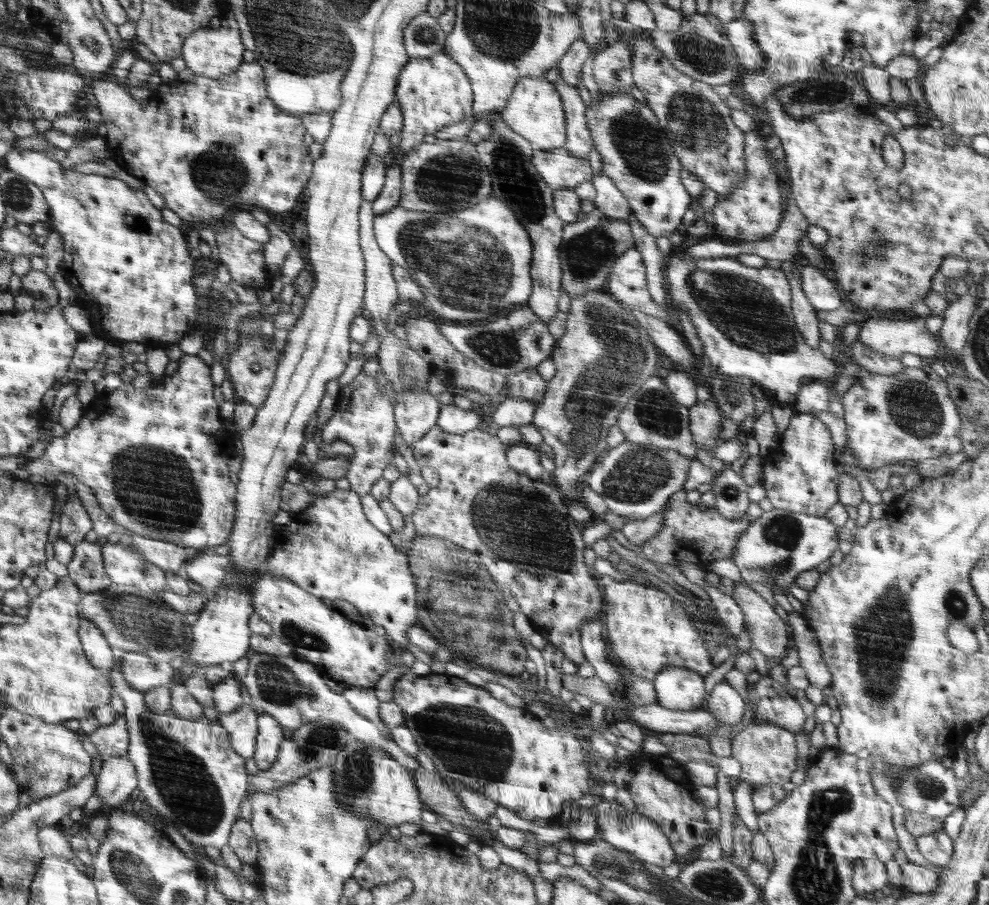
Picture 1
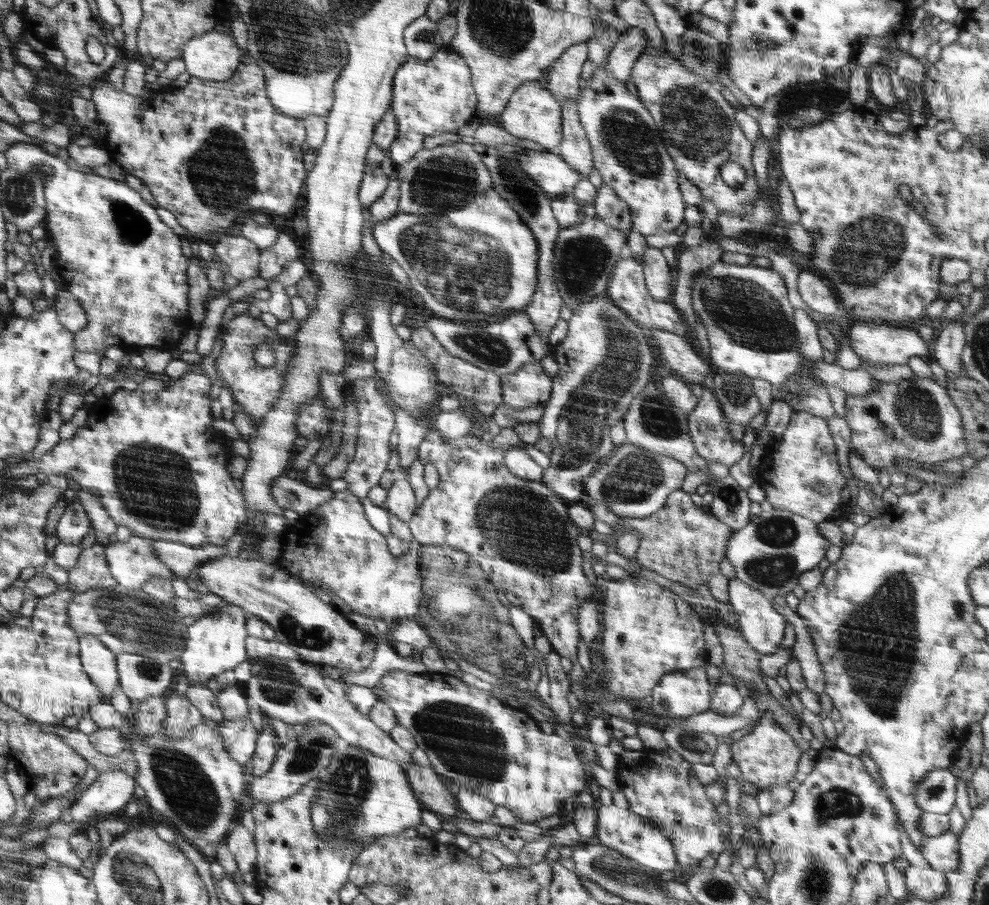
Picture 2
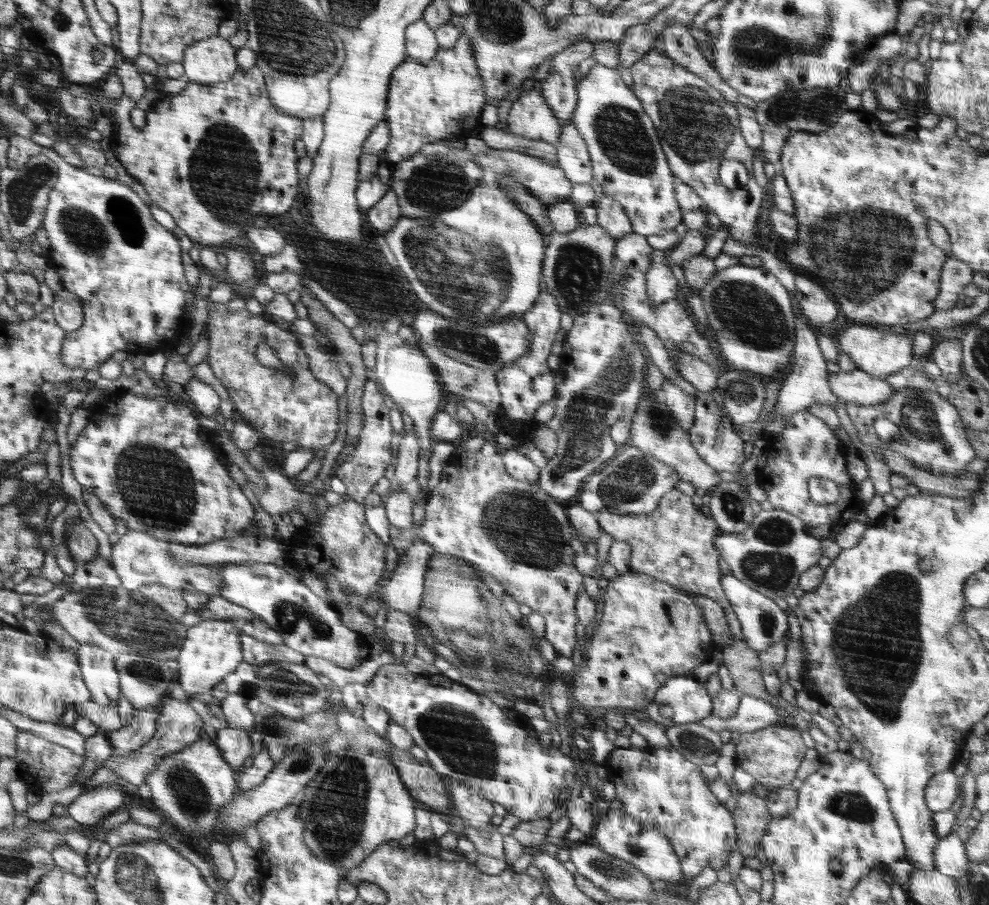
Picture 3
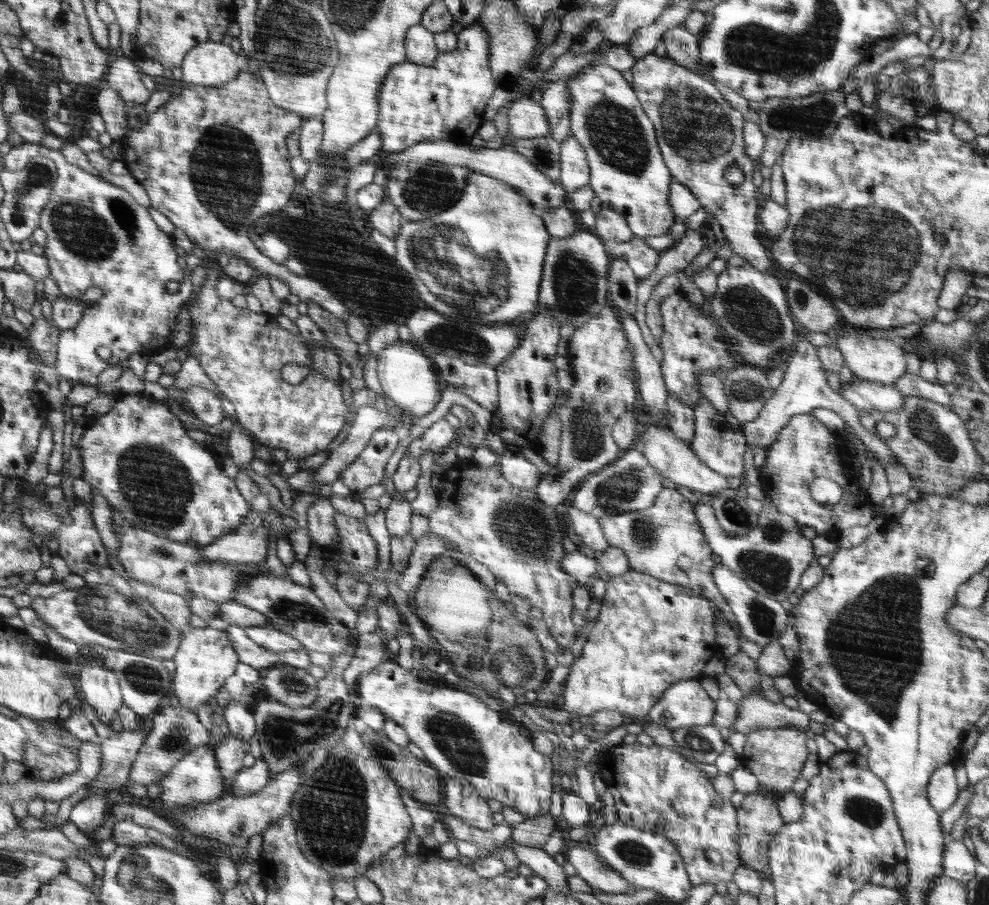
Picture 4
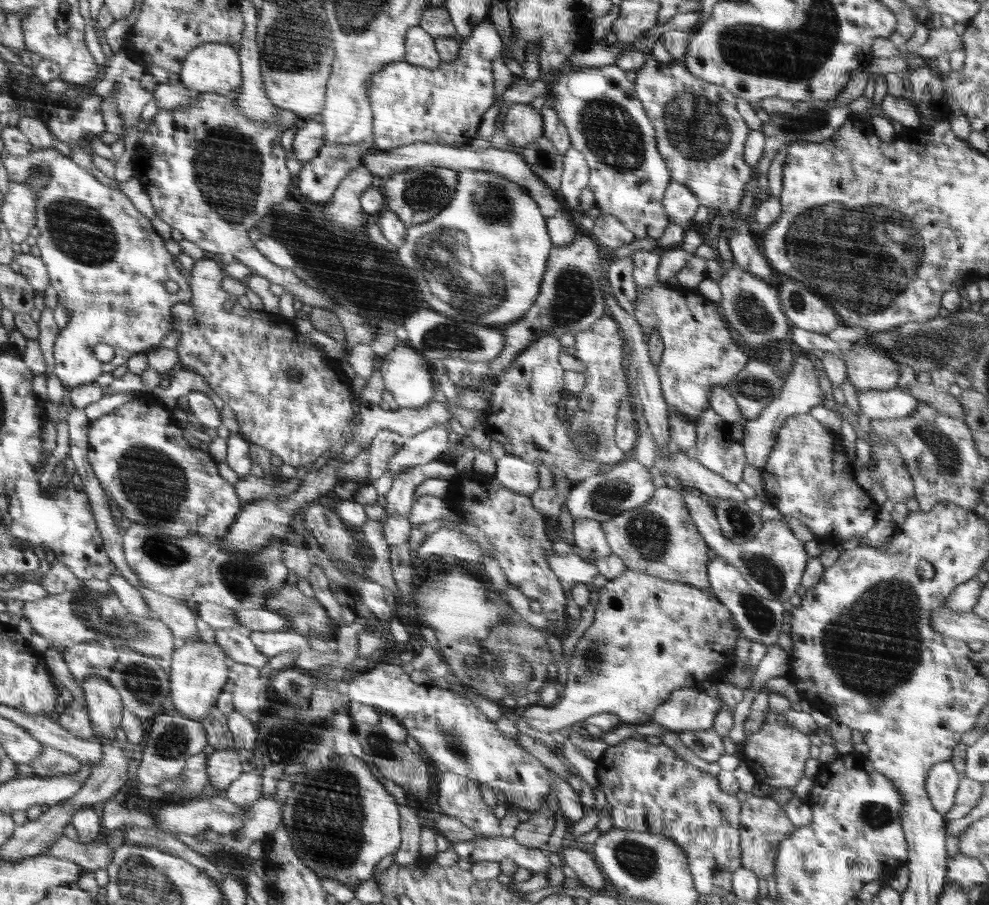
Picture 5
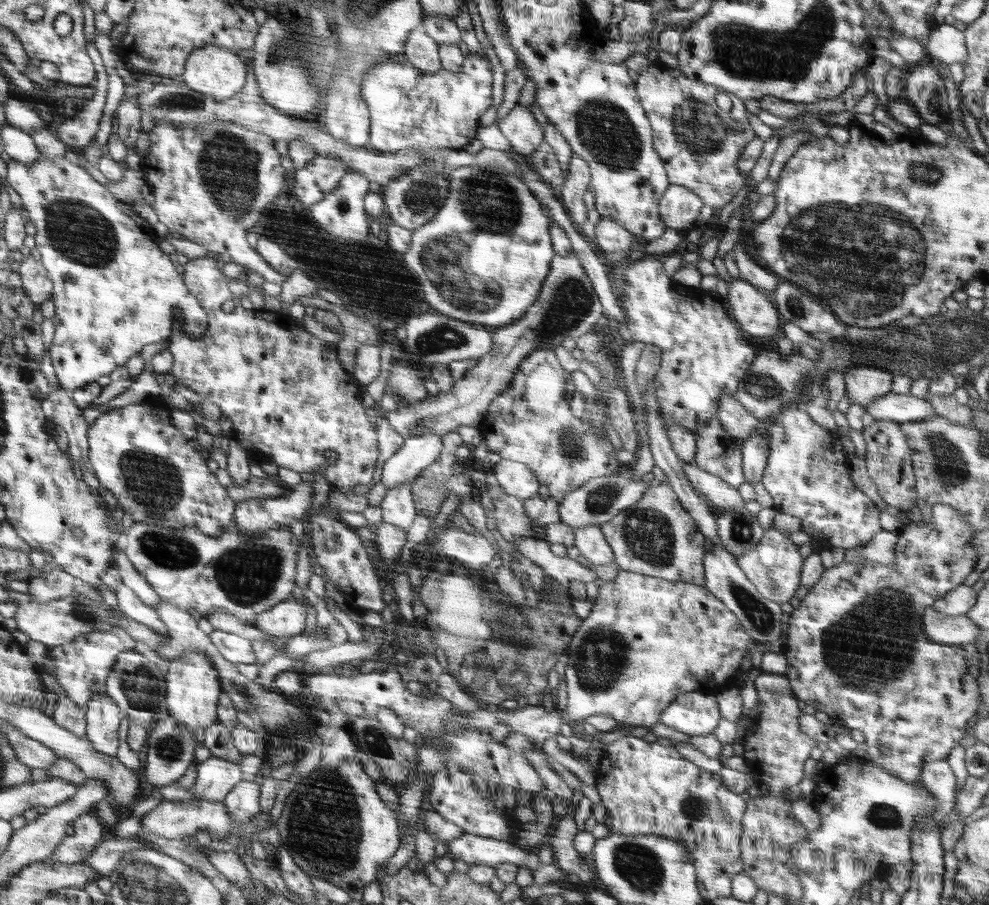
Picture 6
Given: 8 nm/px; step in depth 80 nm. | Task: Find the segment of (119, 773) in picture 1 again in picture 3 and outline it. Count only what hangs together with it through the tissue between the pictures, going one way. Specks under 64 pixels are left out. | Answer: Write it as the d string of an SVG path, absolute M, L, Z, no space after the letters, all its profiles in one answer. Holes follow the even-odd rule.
M98 786L75 798L66 807L66 815L76 820L78 824L90 827L101 822L102 818L117 810L119 806L124 806L126 795L128 793L122 787Z

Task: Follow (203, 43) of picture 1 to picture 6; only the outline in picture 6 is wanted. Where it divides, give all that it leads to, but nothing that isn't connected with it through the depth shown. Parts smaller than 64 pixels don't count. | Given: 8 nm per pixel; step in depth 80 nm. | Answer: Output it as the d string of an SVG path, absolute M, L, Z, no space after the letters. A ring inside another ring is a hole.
M214 45L196 49L181 75L189 87L216 101L234 97L247 80L246 68L236 53Z

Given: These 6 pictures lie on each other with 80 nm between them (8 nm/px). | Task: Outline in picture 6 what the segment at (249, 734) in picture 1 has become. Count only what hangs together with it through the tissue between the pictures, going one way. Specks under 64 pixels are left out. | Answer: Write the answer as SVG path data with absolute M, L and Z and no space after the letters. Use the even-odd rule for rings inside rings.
M211 756L198 766L196 781L189 788L178 783L159 787L164 801L188 802L192 800L209 800L223 802L228 793L242 778L240 764Z

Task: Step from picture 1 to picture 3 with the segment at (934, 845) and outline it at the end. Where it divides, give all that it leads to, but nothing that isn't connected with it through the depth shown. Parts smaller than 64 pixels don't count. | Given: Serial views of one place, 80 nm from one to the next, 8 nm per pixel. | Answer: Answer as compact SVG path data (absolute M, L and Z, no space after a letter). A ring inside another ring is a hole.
M952 831L948 836L938 839L933 854L935 870L949 877L964 877L969 872L969 858L965 843Z

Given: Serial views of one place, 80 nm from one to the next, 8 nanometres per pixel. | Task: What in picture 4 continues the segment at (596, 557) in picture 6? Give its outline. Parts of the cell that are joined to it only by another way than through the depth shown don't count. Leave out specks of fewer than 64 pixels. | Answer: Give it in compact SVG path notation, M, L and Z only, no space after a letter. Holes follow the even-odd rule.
M573 506L566 509L574 532L580 536L580 542L596 552L596 556L602 554L609 544L604 538L602 527L598 518L593 514L582 512Z

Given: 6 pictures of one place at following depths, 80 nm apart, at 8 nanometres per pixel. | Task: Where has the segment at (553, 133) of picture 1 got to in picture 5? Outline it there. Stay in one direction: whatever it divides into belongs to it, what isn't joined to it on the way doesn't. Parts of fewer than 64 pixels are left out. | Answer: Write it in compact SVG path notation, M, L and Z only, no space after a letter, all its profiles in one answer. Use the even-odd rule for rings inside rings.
M512 103L505 111L503 132L514 149L533 144L543 136L543 115L530 103Z

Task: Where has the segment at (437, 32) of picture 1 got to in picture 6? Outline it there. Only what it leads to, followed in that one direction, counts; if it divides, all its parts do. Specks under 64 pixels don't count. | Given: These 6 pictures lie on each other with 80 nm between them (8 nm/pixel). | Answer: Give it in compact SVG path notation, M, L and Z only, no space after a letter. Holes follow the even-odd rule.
M414 29L406 41L403 53L408 63L428 74L441 69L439 44L424 32Z

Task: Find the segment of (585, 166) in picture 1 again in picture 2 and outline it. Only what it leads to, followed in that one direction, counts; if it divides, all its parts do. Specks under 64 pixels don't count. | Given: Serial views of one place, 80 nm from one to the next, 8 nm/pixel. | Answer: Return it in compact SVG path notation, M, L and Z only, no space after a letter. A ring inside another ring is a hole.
M548 150L544 153L526 151L526 154L520 156L520 167L546 193L546 197L550 199L550 202L557 197L573 195L576 184L584 180L580 173L572 171L570 165L560 159L560 155L556 154L556 151L553 150Z

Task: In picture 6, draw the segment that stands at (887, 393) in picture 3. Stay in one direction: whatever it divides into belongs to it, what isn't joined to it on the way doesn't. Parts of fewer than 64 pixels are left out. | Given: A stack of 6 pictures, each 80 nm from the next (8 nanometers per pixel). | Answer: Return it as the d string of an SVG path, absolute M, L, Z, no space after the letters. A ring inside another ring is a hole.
M889 392L868 403L866 413L875 421L892 420L896 423L924 421L934 417L931 402L914 397L910 393L896 394Z

